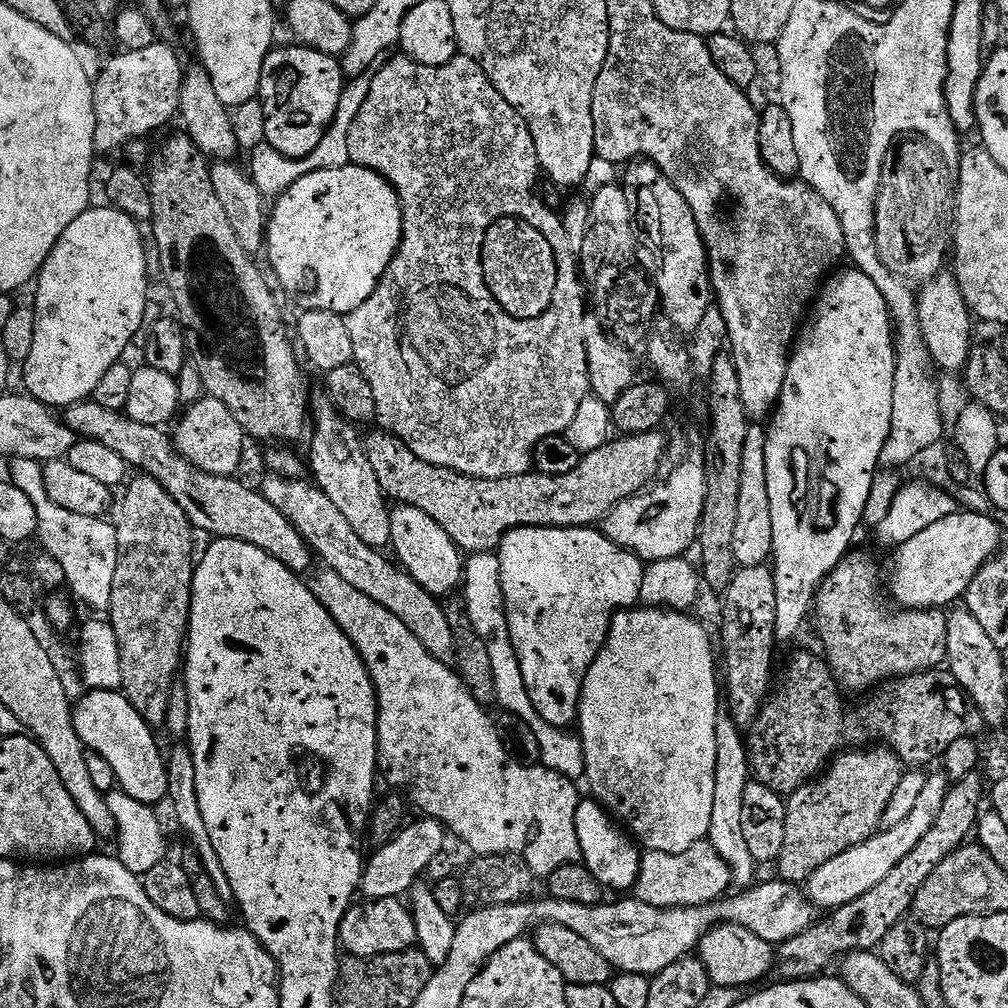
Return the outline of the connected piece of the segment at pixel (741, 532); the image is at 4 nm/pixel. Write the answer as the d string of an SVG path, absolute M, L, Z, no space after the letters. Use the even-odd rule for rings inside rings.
M749 427L742 446L742 486L738 489L738 519L734 522L734 558L740 568L763 568L772 558L770 494L766 490L763 427Z

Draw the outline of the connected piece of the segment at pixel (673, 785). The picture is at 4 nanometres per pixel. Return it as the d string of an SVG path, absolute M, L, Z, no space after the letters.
M647 606L617 612L612 617L606 642L586 674L578 709L578 735L584 751L583 779L588 780L588 788L592 791L589 792L591 799L609 816L619 821L641 849L662 854L682 854L685 850L690 850L690 846L705 843L710 830L710 813L714 810L714 770L718 762L716 727L722 715L722 684L718 679L718 656L717 653L716 656L712 653L712 640L708 637L707 630L690 617L691 615L682 612Z

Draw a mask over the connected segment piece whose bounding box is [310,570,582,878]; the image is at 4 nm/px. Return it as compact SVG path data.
M320 570L320 573L313 580L310 580L310 587L314 598L318 598L318 602L322 602L322 606L330 614L330 618L334 618L334 622L338 622L338 626L344 631L346 638L350 638L350 642L364 659L364 665L367 666L372 679L372 685L376 687L376 706L378 709L376 713L376 763L379 775L383 779L384 776L388 779L388 784L392 787L389 789L403 794L411 803L413 800L424 811L421 813L425 817L440 821L451 835L453 832L462 843L468 844L469 850L476 856L519 856L521 860L526 862L526 866L536 878L546 878L550 874L554 874L554 870L558 870L558 866L581 863L582 857L575 818L582 793L576 789L577 785L549 768L517 764L508 755L508 751L504 749L504 743L500 740L500 735L496 729L495 719L484 713L487 712L485 707L477 703L475 698L468 693L468 689L464 687L464 683L460 681L460 677L456 675L455 671L445 661L435 660L426 650L426 646L422 646L422 642L418 642L418 638L414 638L414 634L410 634L410 630L406 630L403 622L394 618L394 614L390 614L390 610L378 606L378 602L366 598L366 594L354 590L354 586L350 586L348 582L338 578L338 574L327 570Z

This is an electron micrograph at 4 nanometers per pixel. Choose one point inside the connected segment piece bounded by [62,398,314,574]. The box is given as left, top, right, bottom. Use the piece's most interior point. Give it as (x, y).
(223, 506)

